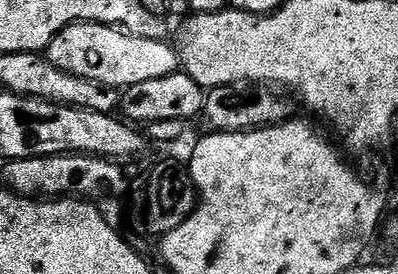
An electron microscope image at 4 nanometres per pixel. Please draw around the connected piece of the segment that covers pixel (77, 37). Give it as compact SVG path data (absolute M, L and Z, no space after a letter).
M69 23L46 48L44 54L56 69L72 73L81 79L101 83L111 89L125 89L144 81L175 74L180 67L180 55L169 42L141 39L104 23Z

